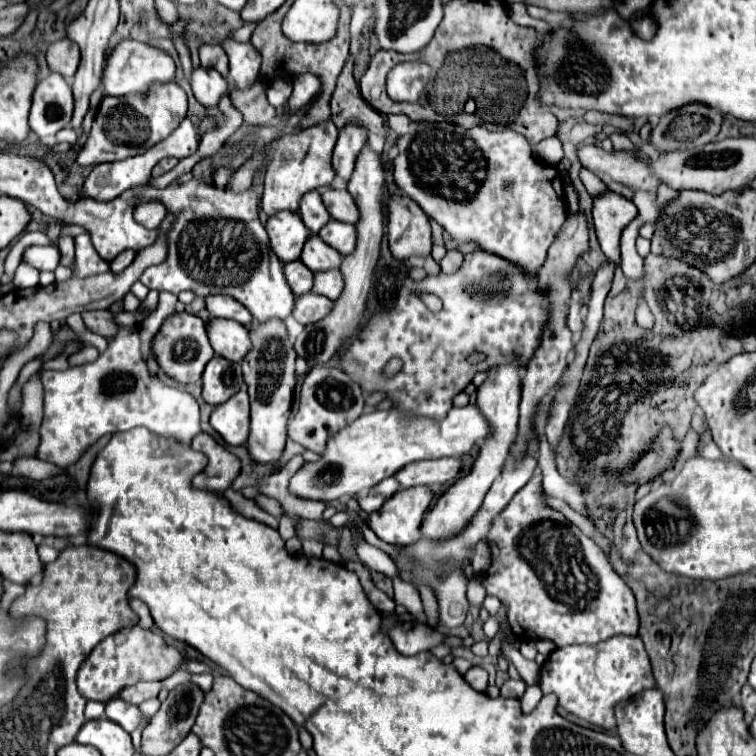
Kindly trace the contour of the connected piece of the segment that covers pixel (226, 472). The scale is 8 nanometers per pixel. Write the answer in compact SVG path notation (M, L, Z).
M198 433L192 439L190 447L202 451L208 457L206 469L192 479L194 487L224 493L240 473L240 459L224 449L220 443L216 443L214 437L210 437L208 433Z

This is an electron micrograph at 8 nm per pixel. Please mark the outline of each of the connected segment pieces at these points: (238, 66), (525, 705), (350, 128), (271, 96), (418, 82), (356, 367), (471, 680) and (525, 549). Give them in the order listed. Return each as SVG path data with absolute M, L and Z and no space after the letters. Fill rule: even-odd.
M226 39L222 47L230 59L230 79L238 89L248 89L260 75L262 57L250 43L236 43Z
M534 685L534 687L528 687L526 689L526 693L522 695L522 711L524 713L530 713L538 703L540 703L540 699L542 699L542 691L540 691L540 687L538 685Z
M346 125L340 131L338 143L334 147L334 155L332 155L332 167L336 171L338 177L342 177L344 181L350 179L352 171L354 171L354 161L358 151L362 149L362 145L366 143L366 129L362 129L360 125Z
M274 79L266 93L268 93L268 103L272 107L280 109L288 101L288 97L292 95L292 83L288 79Z
M422 61L398 63L386 79L386 89L390 99L396 103L416 103L430 81L430 65Z
M474 251L470 259L464 259L464 265L454 275L440 273L436 277L426 277L420 283L406 279L404 287L400 289L396 307L386 313L374 315L370 323L352 339L342 359L342 369L368 393L384 391L388 397L394 399L394 407L406 413L412 411L412 415L442 419L452 409L452 397L472 381L474 373L486 371L488 367L506 363L510 359L518 359L520 367L526 367L528 359L540 343L538 335L542 333L542 325L546 323L546 295L538 295L534 287L536 277L528 279L522 271L518 271L518 267L512 267L504 259L484 251ZM416 291L438 295L444 303L442 311L432 313ZM472 353L484 353L486 359L480 363L470 363ZM392 357L402 359L402 369L396 375L388 377L384 373L384 365Z
M472 666L464 675L464 679L476 691L486 691L486 687L488 687L488 673L479 666Z
M536 471L536 475L512 497L512 501L508 503L508 507L504 507L504 511L492 521L492 527L486 535L486 541L488 541L488 547L490 547L490 553L492 553L492 563L490 567L484 571L484 575L480 575L480 583L484 585L486 589L486 595L494 595L498 597L506 609L508 609L508 619L510 619L510 627L512 627L512 633L522 639L522 641L536 641L536 639L550 639L556 643L556 647L564 647L564 645L596 645L600 641L606 641L614 635L636 635L638 631L638 615L636 615L636 603L634 603L634 595L630 591L630 587L622 581L622 577L610 567L606 555L602 555L602 551L598 551L598 545L582 535L582 531L578 527L574 527L564 515L560 515L558 511L552 511L544 501L542 501L542 475ZM536 565L538 567L544 567L544 579L542 575L536 571Z

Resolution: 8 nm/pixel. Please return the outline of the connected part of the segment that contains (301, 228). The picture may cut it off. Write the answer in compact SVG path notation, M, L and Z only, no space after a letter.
M280 211L278 215L272 215L266 223L266 231L274 253L284 263L296 261L306 239L312 235L312 231L302 223L300 215L292 211Z

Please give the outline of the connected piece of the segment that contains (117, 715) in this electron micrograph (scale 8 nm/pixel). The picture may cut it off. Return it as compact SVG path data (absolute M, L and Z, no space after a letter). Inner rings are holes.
M112 699L106 703L106 715L110 721L118 723L122 729L126 729L128 733L136 729L136 725L140 723L140 711L136 705L126 703L122 699Z

